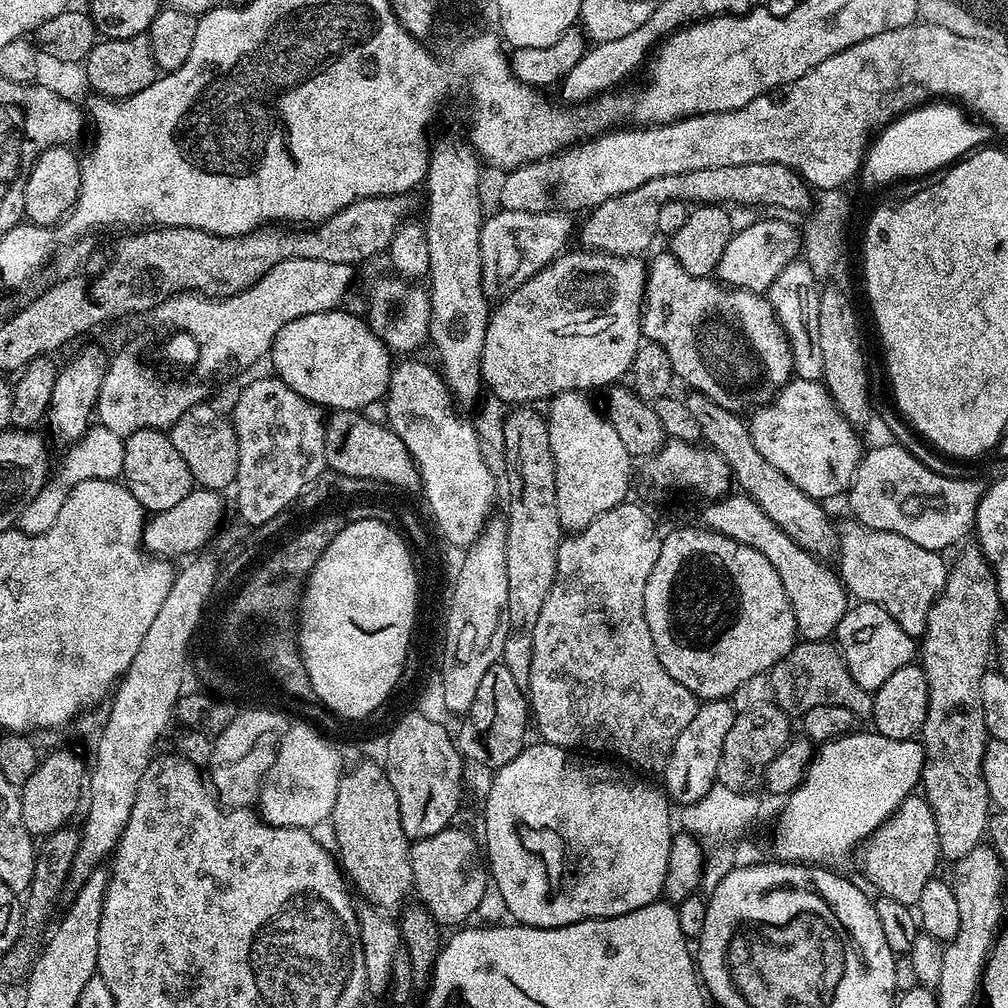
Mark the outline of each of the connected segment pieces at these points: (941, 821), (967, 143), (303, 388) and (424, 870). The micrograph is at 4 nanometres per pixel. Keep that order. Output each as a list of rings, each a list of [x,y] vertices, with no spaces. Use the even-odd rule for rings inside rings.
[[[961,547],[960,557],[951,561],[944,589],[928,611],[928,625],[924,627],[923,637],[918,644],[918,663],[923,668],[928,683],[928,709],[922,733],[922,795],[932,807],[936,819],[941,857],[949,862],[961,860],[966,854],[970,854],[970,850],[981,847],[990,819],[986,778],[982,774],[984,751],[990,737],[984,721],[980,683],[994,652],[996,626],[1002,619],[1002,609],[992,567],[988,565],[988,559],[979,547],[971,547]]]
[[[929,102],[885,125],[869,143],[861,164],[860,182],[870,190],[898,180],[941,171],[989,140],[989,129],[952,102]]]
[[[333,310],[306,314],[302,318],[294,318],[294,322],[286,322],[286,326],[278,330],[272,343],[270,361],[272,360],[273,370],[271,371],[283,384],[290,386],[294,394],[302,394],[302,398],[320,405],[325,410],[355,412],[362,410],[370,402],[384,400],[387,397],[388,383],[394,367],[394,356],[376,337],[367,319],[360,317],[359,320],[354,313],[344,311]]]
[[[456,827],[443,828],[438,834],[430,834],[430,838],[415,841],[410,848],[415,899],[441,926],[467,925],[483,902],[484,891],[490,888],[490,872],[482,863],[482,852],[476,849],[475,838]]]

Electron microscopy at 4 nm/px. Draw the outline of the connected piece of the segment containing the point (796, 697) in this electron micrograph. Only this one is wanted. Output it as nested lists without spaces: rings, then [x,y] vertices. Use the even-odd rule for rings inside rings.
[[[801,639],[789,650],[786,658],[772,667],[767,677],[776,707],[788,713],[789,717],[799,718],[813,706],[842,706],[842,710],[850,710],[854,718],[872,715],[872,693],[850,678],[850,670],[846,670],[840,649],[831,639]]]

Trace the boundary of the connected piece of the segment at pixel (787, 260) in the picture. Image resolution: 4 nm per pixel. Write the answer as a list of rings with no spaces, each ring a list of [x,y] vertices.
[[[756,218],[745,229],[733,231],[730,242],[726,242],[726,250],[722,250],[715,275],[720,283],[727,284],[729,288],[745,288],[764,294],[774,278],[778,278],[785,266],[793,263],[801,252],[801,229],[796,224],[794,226],[784,220]]]

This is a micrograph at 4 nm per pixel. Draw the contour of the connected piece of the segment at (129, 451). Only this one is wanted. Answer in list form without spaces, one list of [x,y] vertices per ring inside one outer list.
[[[143,428],[124,437],[122,480],[148,514],[170,510],[170,506],[182,502],[182,498],[186,498],[186,494],[190,494],[194,487],[186,462],[182,462],[178,450],[174,450],[170,437],[159,428]]]

